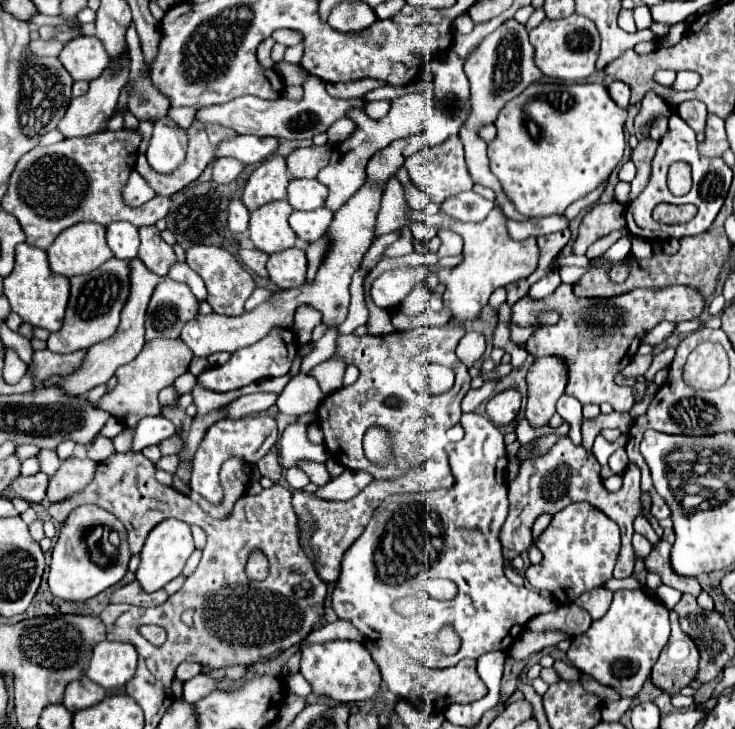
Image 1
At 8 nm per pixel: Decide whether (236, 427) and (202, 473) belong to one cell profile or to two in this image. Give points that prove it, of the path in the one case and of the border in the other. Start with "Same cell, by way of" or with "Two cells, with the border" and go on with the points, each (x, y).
Same cell, by way of (240, 435)

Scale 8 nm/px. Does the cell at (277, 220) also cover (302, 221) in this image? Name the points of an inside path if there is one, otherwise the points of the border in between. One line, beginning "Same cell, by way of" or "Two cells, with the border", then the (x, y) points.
Two cells, with the border (294, 211), (289, 216), (288, 221), (291, 225), (291, 228), (295, 231), (295, 234), (297, 234), (300, 242)

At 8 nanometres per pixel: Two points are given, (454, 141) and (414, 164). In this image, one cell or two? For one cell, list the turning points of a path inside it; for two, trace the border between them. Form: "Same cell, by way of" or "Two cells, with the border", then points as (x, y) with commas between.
Same cell, by way of (433, 151)

